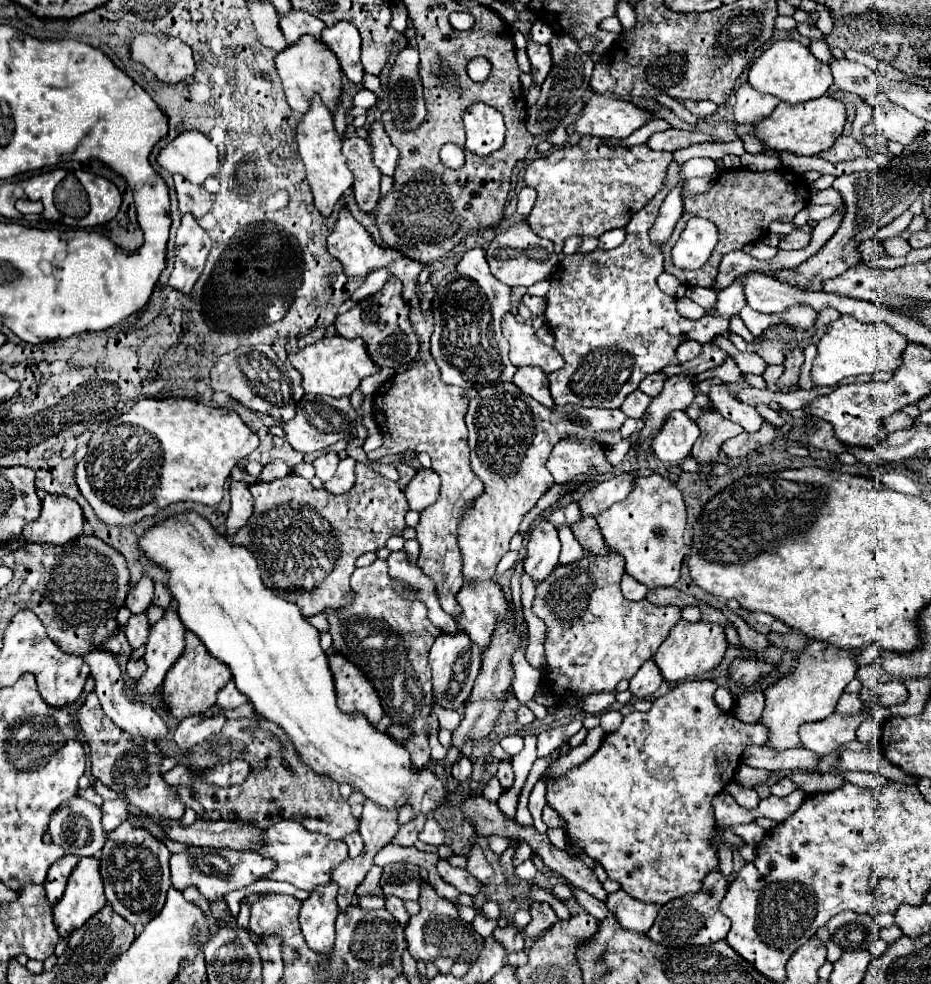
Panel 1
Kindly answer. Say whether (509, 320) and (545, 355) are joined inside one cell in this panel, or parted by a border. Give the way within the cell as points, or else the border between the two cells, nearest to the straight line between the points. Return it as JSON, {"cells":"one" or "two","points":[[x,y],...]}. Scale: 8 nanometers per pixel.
{"cells":"one","points":[[525,342]]}

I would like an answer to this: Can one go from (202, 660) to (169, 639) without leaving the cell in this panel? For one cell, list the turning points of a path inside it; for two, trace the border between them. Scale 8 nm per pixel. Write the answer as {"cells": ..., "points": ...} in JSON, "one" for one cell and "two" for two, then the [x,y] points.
{"cells":"two","points":[[161,688],[167,672],[171,669],[171,666],[175,665],[175,662],[177,662],[185,649],[186,631]]}

